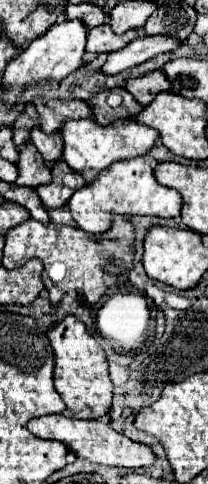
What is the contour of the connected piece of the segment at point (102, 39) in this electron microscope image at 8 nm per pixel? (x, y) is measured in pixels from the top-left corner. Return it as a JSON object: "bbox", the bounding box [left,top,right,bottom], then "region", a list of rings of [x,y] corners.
{"bbox":[88,24,146,52],"region":[[[102,24],[96,28],[90,28],[88,32],[88,52],[114,52],[130,44],[134,38],[142,38],[146,32],[142,28],[124,32],[124,36],[116,36],[110,28],[110,24]]]}

